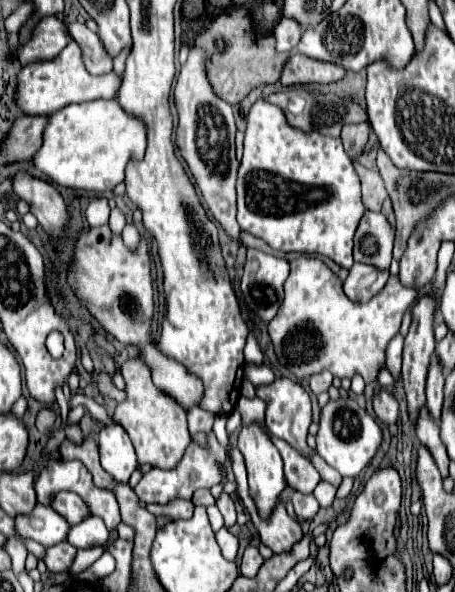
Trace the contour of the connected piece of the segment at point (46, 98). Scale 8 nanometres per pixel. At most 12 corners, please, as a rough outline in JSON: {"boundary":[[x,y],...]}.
{"boundary":[[71,42],[21,70],[17,106],[53,114],[115,98],[121,76],[93,76]]}

